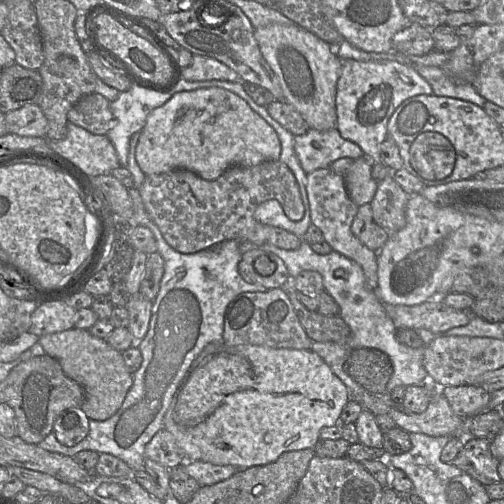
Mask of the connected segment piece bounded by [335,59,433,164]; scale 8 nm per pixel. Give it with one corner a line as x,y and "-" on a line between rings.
342,60
342,72
337,82
336,114
340,135
363,151
372,164
381,164
380,144
388,137
388,121
406,99
433,94
430,84
409,63
391,61

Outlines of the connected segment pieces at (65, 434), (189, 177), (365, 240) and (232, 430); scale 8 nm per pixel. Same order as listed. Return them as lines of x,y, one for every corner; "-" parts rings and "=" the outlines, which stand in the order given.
72,407
59,414
53,432
61,444
72,447
87,436
89,420
80,407
=
280,160
265,161
252,167
231,166
213,181
204,180
193,172
181,169
145,175
139,192
149,217
159,227
166,242
183,254
196,253
226,240
251,242
257,246
272,244
284,250
296,250
303,241
289,231
262,224
254,217
255,210
261,203
273,199
281,204
285,215
291,221
300,221
305,215
299,184
293,172
=
371,203
358,208
351,230
363,245
375,253
385,245
390,236
374,221
=
223,341
211,342
196,357
190,373
177,391
164,417
163,428
176,439
177,445
185,452
186,461
204,461
215,465
232,465
238,470
263,466
276,461
284,452
314,448
324,427
341,426
340,416
351,399
346,385
332,372
331,368
315,352
306,349
271,348
258,345
228,346

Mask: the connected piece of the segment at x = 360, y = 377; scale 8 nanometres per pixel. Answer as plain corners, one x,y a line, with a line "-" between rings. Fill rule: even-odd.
374,348
352,350
344,364
344,370
367,392
384,395
393,374
390,357

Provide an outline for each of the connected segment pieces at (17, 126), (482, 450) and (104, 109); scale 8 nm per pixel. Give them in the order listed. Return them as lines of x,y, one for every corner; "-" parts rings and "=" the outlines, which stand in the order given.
38,104
25,105
5,114
7,133
20,136
45,137
48,131
47,119
=
466,437
452,464
484,486
501,482
499,460
492,455
491,442
485,438
=
96,92
88,94
70,108
67,119
92,134
106,135
113,124
110,101

